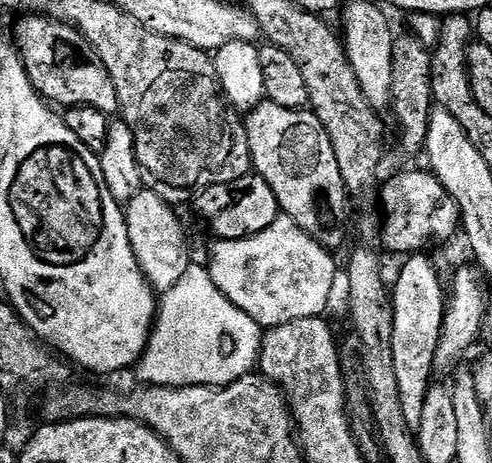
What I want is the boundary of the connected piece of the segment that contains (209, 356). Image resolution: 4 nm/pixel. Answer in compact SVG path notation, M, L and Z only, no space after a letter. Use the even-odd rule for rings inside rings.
M191 263L180 281L161 294L150 342L136 372L147 385L230 385L258 365L263 336L263 327L217 289L207 266Z

